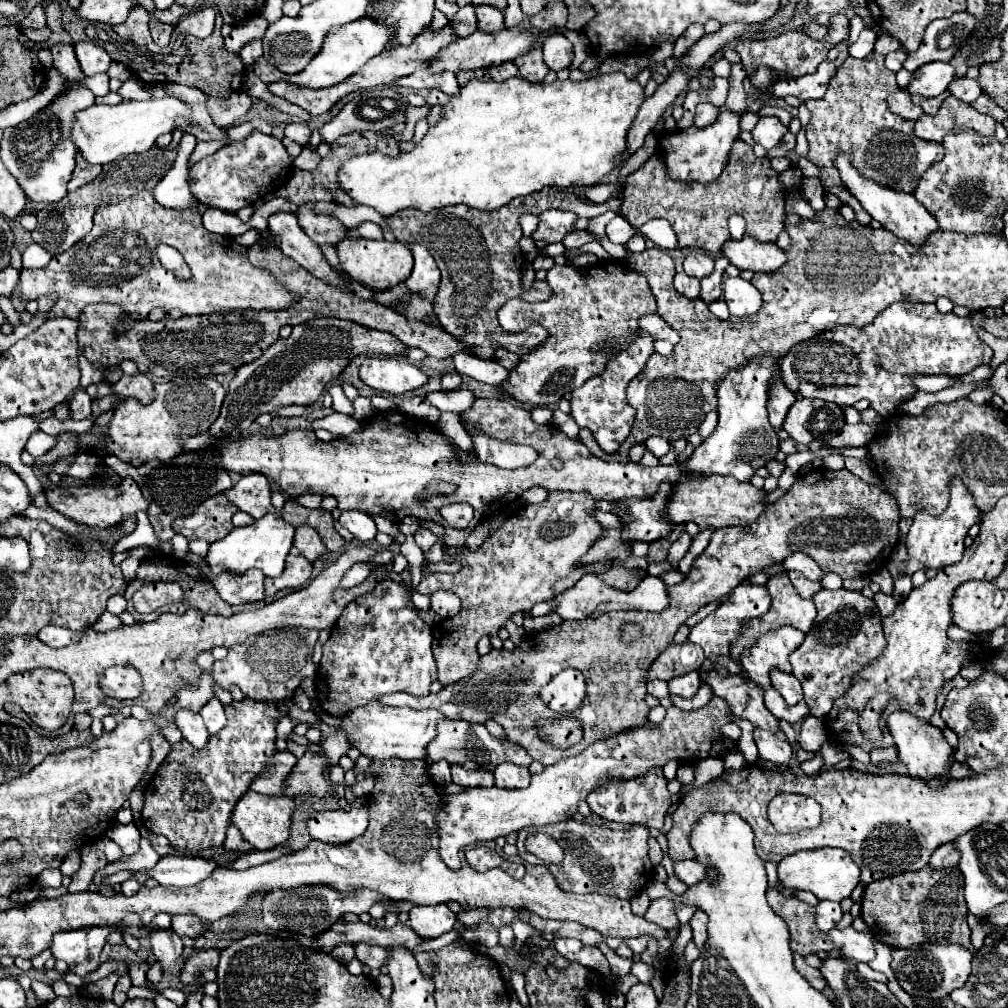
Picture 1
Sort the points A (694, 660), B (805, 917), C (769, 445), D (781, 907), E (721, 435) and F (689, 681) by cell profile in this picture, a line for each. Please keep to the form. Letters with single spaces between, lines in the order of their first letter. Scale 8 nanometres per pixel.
A
B D
C E
F

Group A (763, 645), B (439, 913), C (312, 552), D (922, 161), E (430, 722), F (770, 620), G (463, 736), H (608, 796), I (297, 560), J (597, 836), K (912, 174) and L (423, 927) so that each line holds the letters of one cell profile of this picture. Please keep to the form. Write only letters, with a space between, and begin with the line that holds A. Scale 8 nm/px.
A
B L
C
D K
E
F
G
H
I
J

